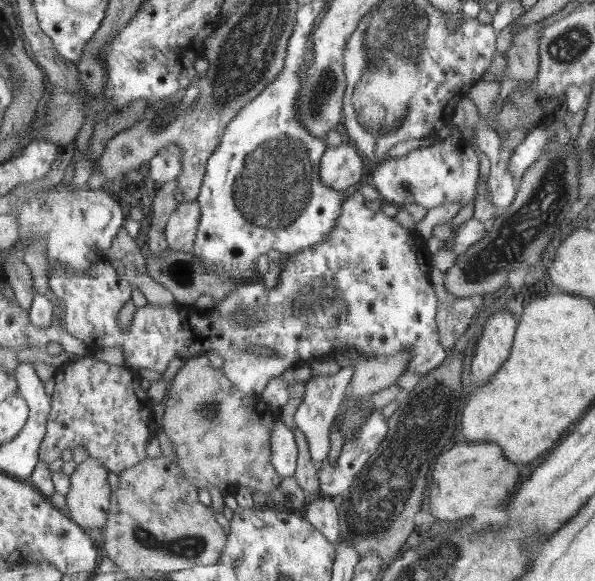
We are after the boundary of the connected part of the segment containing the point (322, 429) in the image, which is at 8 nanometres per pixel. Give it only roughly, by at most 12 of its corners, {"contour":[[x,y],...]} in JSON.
{"contour":[[355,372],[311,377],[295,423],[318,469]]}

